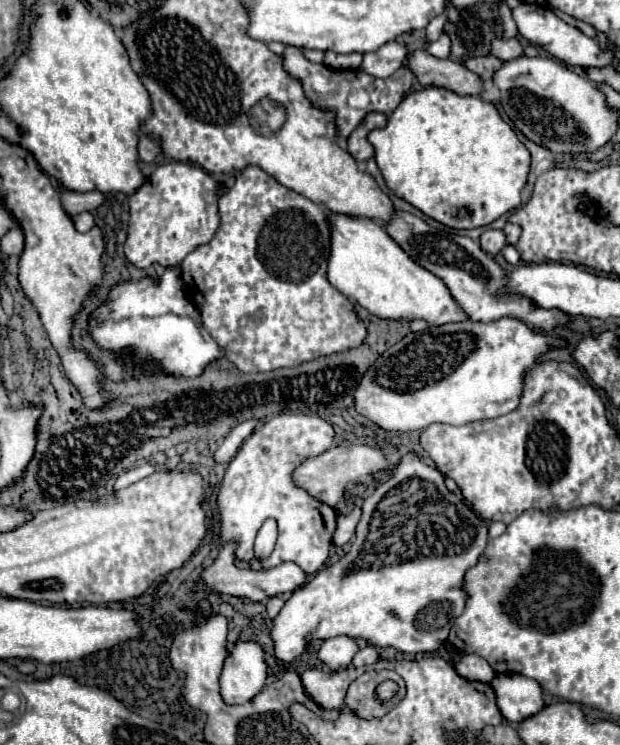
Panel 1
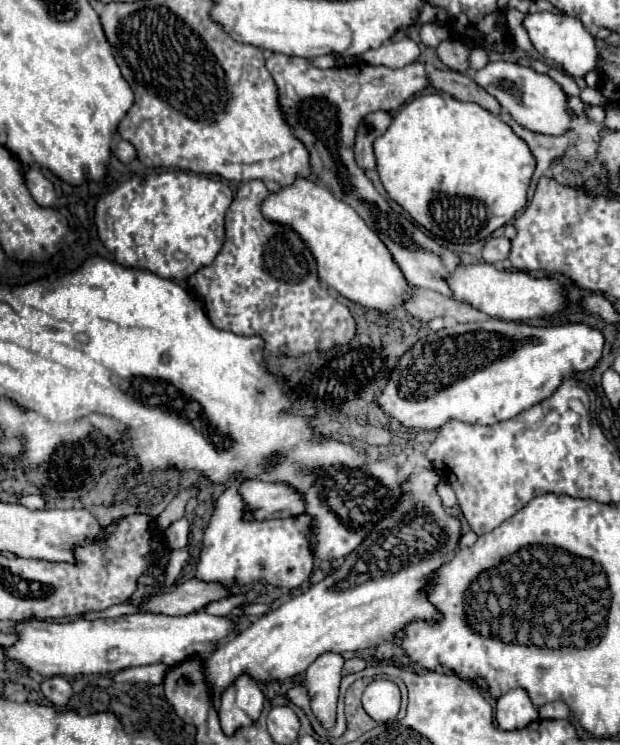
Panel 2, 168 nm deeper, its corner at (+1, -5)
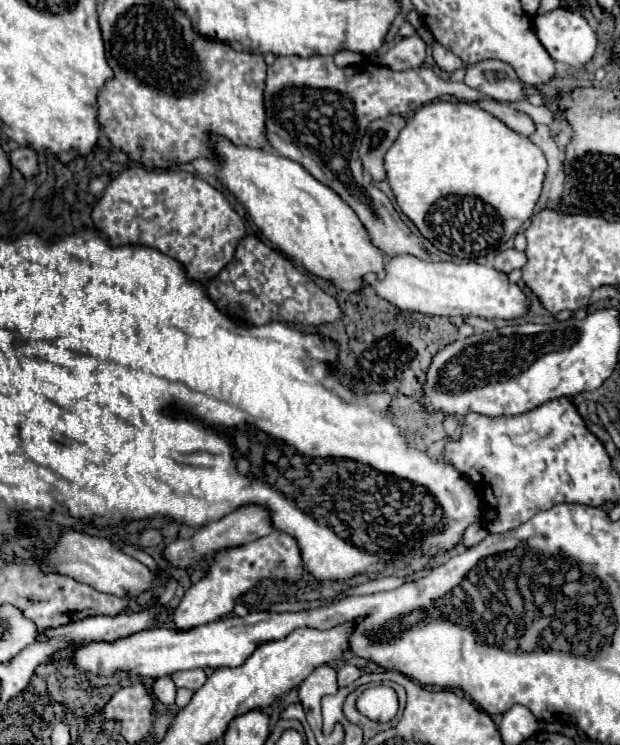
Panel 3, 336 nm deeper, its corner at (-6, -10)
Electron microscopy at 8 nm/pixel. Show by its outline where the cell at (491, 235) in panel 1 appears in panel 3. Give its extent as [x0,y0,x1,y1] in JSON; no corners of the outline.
[494,248,526,274]

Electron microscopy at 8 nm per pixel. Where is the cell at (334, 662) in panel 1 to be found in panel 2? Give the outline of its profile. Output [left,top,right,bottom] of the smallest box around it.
[305,653,345,729]

